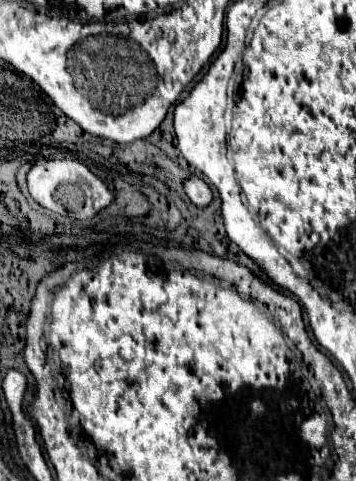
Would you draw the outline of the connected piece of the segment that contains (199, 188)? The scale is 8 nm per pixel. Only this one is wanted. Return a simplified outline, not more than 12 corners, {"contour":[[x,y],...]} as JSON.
{"contour":[[199,177],[185,181],[185,193],[197,207],[213,201],[209,185]]}

